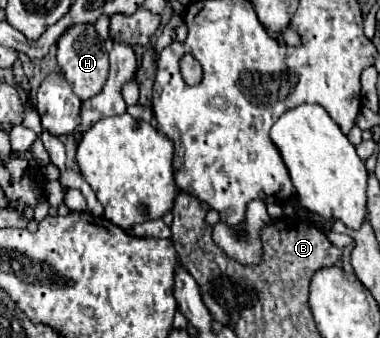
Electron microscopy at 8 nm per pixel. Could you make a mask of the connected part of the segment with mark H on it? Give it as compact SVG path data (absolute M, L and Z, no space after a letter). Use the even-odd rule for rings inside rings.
M74 24L56 42L58 66L62 68L68 84L72 86L74 94L80 100L88 100L88 98L96 96L102 90L102 86L106 84L106 78L108 78L108 50L102 48L102 46L106 46L106 40L98 36L94 24Z

